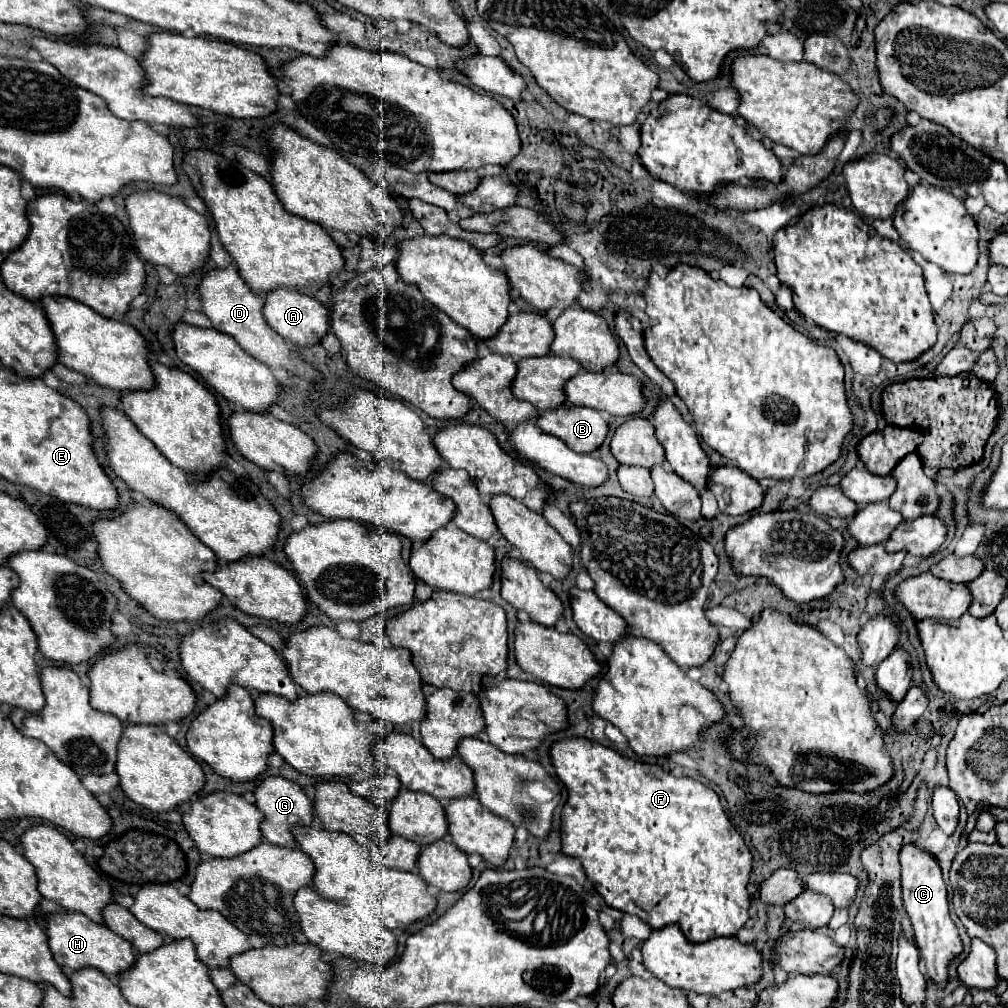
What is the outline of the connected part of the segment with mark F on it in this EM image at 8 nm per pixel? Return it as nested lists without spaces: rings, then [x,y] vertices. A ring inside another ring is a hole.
[[[581,736],[553,742],[549,756],[569,794],[561,812],[561,852],[581,862],[587,880],[609,906],[639,916],[651,928],[677,924],[691,942],[731,936],[745,926],[749,918],[745,886],[753,856],[709,786],[687,776],[677,778],[657,764],[621,756]]]

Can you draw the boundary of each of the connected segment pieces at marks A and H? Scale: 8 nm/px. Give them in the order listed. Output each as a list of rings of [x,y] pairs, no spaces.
[[[275,288],[265,294],[265,306],[263,306],[263,316],[267,324],[285,340],[297,344],[297,346],[313,346],[321,342],[321,338],[329,330],[329,312],[327,308],[315,300],[309,294],[303,294],[299,290],[289,290],[289,288]]]
[[[55,912],[55,914],[43,914],[43,920],[47,924],[47,942],[53,952],[53,958],[59,966],[67,970],[79,970],[85,966],[97,968],[107,976],[117,976],[125,968],[129,968],[135,960],[135,952],[129,940],[109,930],[105,924],[97,924],[91,918],[79,914],[79,912]]]

